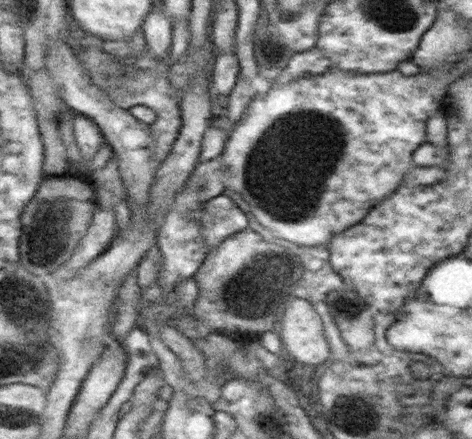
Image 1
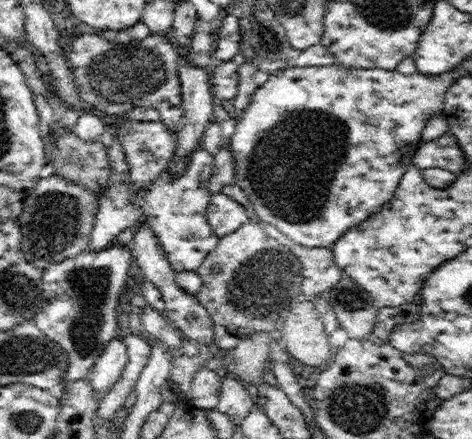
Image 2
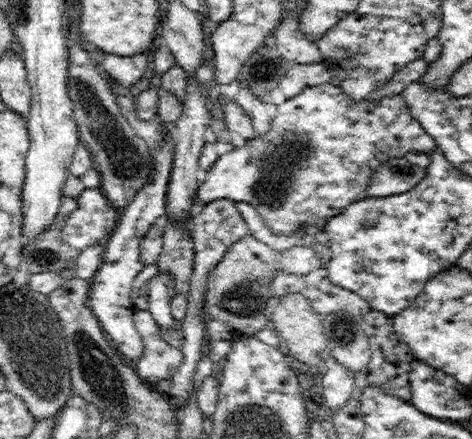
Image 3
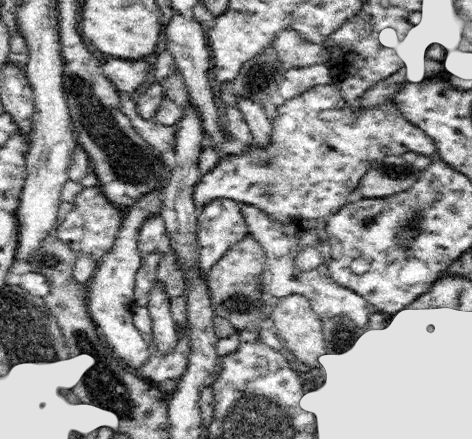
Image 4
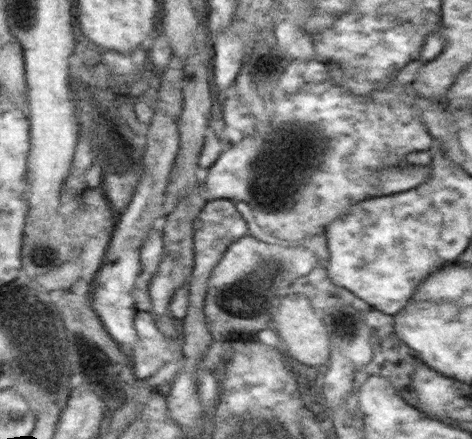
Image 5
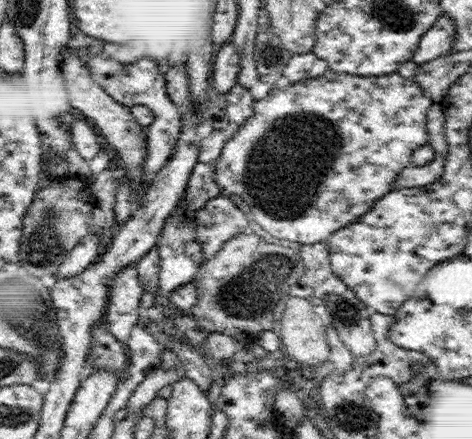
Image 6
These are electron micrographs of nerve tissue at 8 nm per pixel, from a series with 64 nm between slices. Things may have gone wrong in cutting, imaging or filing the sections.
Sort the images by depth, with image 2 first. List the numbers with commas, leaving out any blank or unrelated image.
2, 1, 6, 5, 3, 4

